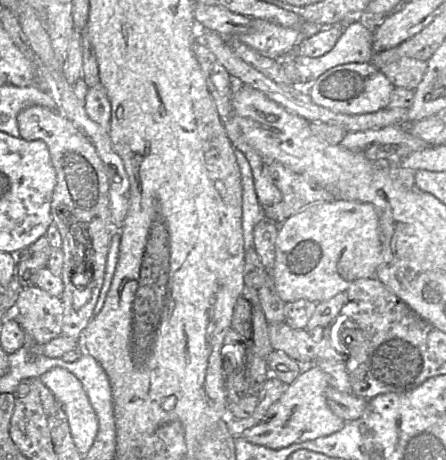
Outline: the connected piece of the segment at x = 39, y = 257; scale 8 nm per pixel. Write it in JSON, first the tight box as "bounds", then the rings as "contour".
{"bounds":[16,236,52,288],"contour":[[[42,236],[16,255],[16,278],[22,288],[35,286],[36,274],[47,267],[52,249],[46,236]]]}

